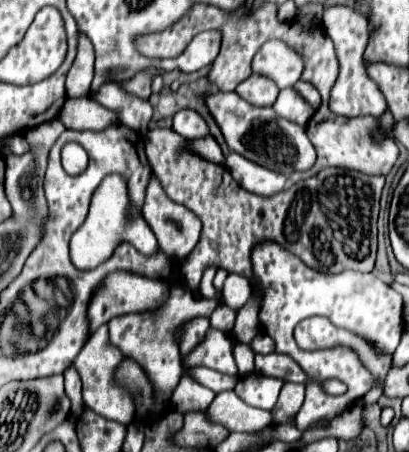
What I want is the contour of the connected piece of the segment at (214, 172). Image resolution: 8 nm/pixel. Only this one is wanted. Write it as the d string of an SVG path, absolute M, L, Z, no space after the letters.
M171 127L169 129L153 129L145 135L145 145L147 145L147 159L153 167L153 173L157 175L161 187L165 189L169 199L175 199L179 205L187 205L203 223L201 229L201 239L197 247L187 255L187 259L181 263L181 277L183 283L191 289L199 289L199 281L205 273L207 267L221 267L227 273L237 273L249 279L253 292L247 303L237 311L237 321L233 327L233 333L237 335L239 341L251 343L253 337L260 332L261 326L257 313L259 313L259 299L257 299L257 287L255 279L251 273L251 247L255 241L261 237L277 239L281 243L283 235L283 245L291 253L295 253L307 267L323 273L341 273L345 269L355 269L355 271L371 271L375 263L375 253L377 253L377 213L379 213L379 197L381 189L385 183L385 177L371 177L359 171L347 171L341 167L327 167L319 171L315 177L299 181L289 185L285 191L279 191L271 197L255 195L243 189L237 181L233 181L231 173L223 165L215 165L213 161L207 161L205 157L197 155L189 147L189 139L179 137Z

